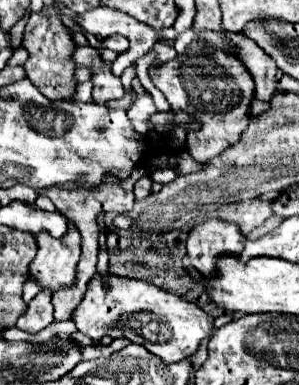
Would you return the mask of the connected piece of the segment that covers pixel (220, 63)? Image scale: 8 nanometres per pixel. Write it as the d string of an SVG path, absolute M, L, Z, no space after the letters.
M191 45L175 59L161 65L151 65L149 77L167 97L173 113L183 111L197 123L197 131L191 127L187 129L185 143L187 153L195 161L205 163L239 141L243 129L247 127L247 109L253 99L253 81L247 69L243 69L241 61L209 45Z

